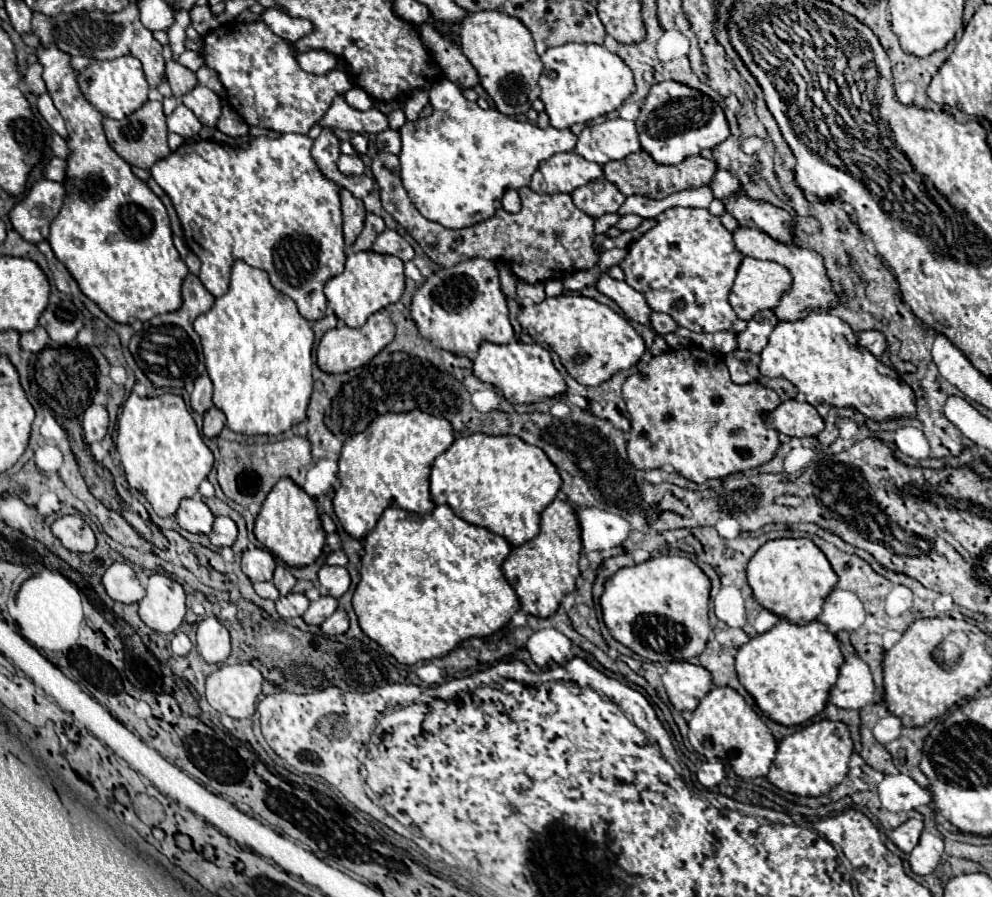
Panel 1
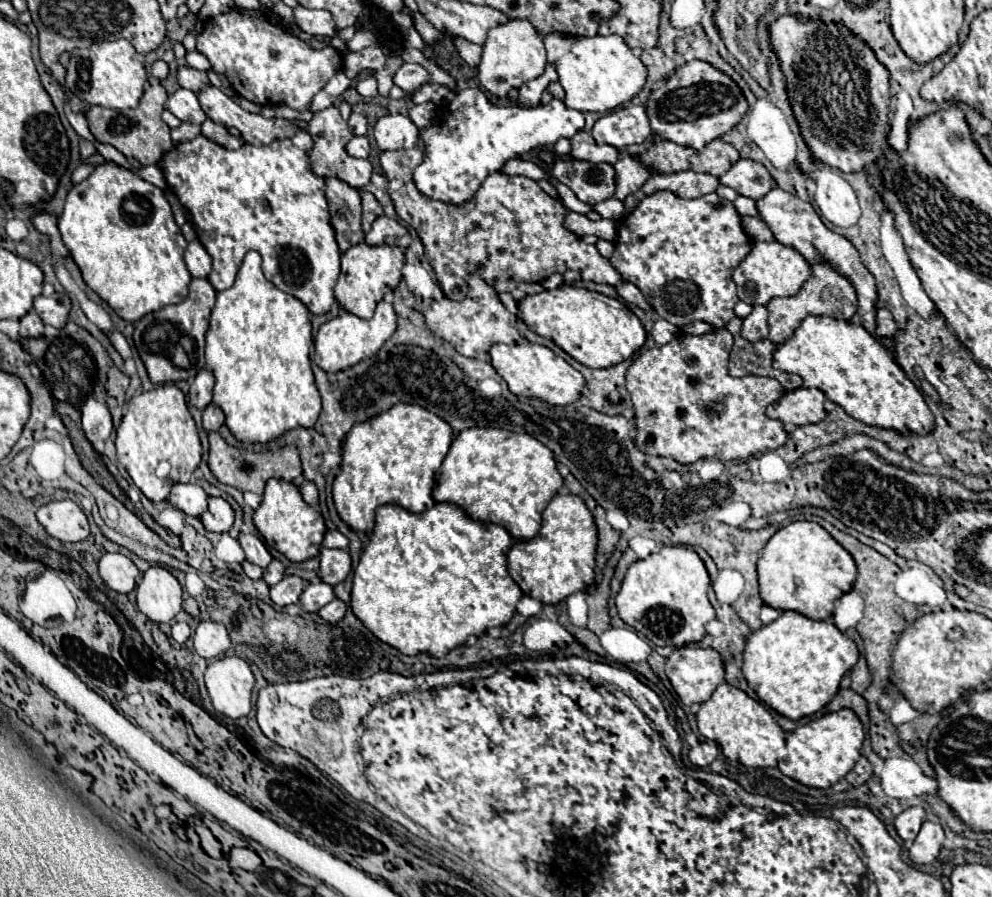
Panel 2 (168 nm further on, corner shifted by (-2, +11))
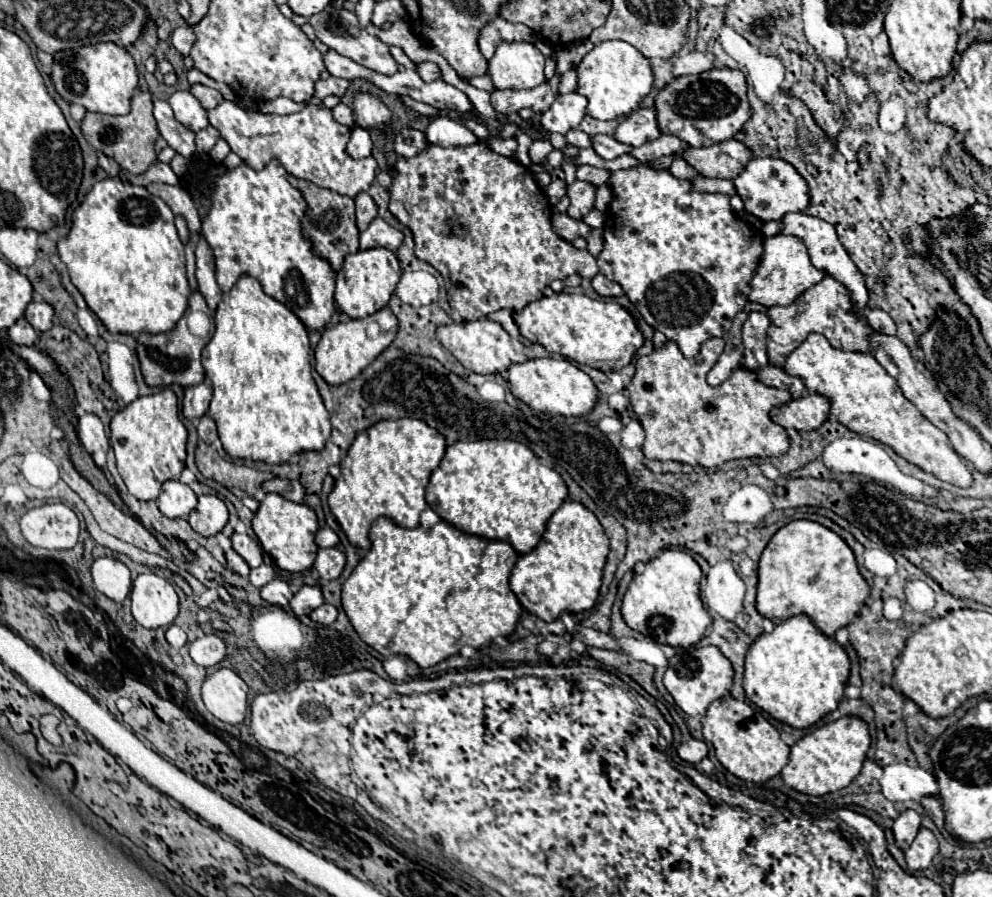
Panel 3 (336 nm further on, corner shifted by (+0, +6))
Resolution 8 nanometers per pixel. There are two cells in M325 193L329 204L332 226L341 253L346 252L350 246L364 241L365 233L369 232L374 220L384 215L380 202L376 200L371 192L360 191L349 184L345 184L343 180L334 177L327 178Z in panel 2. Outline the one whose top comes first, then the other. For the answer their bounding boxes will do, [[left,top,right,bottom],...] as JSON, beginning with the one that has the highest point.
[[325,177,364,253],[361,191,384,233]]

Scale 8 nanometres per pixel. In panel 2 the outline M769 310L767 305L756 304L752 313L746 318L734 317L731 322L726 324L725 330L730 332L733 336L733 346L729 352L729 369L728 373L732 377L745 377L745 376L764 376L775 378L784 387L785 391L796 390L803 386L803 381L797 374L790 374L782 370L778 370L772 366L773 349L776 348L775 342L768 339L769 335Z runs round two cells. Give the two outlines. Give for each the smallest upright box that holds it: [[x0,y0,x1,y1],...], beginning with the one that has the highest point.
[[740,304,769,342],[725,317,803,391]]

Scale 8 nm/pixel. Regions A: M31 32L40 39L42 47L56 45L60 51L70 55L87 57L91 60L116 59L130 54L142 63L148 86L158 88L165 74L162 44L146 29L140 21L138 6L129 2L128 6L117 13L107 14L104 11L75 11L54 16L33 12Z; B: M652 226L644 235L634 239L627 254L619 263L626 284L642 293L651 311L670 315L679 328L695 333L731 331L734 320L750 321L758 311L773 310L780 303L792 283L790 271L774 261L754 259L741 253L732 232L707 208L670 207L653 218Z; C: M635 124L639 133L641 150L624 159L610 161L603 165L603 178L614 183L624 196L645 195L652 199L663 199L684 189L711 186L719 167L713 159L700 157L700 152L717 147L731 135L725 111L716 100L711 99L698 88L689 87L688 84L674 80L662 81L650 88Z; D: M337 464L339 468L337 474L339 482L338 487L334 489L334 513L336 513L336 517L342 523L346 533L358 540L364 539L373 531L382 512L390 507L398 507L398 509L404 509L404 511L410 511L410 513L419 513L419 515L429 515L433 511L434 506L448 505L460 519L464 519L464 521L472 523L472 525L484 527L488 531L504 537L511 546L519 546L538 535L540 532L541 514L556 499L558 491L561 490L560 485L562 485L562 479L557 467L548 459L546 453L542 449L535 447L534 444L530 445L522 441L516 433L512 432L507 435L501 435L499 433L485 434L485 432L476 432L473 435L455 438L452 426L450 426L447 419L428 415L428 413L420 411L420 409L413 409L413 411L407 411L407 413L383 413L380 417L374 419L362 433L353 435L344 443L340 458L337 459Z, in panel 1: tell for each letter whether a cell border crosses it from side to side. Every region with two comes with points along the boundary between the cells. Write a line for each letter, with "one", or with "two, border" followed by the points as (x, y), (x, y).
A: one
B: two, border (745, 256), (737, 267), (727, 295), (727, 300), (737, 317)
C: two, border (641, 150), (645, 150), (657, 162), (664, 164), (676, 164), (688, 156), (698, 156)
D: two, border (455, 438), (431, 464), (429, 497), (435, 505)

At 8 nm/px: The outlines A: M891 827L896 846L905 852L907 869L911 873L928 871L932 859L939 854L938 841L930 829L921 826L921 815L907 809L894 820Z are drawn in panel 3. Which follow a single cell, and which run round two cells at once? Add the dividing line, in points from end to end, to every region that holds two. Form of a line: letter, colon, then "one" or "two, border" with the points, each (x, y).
A: two, border (921, 826), (913, 839), (905, 851)

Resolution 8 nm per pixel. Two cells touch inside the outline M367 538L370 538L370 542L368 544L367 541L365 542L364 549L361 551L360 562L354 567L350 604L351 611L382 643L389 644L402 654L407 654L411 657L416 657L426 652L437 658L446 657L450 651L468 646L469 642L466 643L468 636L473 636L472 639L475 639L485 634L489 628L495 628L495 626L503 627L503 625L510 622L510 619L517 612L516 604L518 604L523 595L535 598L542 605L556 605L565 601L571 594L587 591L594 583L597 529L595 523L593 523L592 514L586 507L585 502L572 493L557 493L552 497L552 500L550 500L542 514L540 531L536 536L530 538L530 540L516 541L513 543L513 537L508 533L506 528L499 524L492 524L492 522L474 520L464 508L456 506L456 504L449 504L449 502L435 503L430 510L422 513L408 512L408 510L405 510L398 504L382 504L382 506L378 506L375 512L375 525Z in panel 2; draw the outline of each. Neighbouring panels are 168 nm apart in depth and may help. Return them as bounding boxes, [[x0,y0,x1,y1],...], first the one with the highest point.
[[507,494,597,605],[351,502,523,658]]

